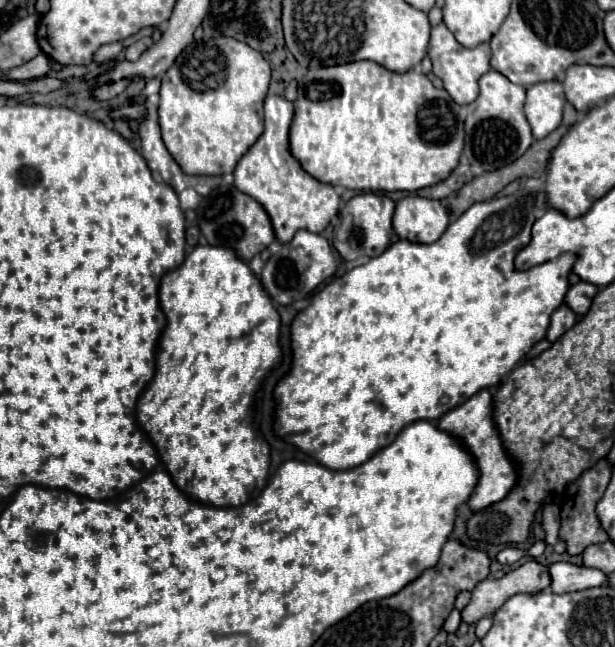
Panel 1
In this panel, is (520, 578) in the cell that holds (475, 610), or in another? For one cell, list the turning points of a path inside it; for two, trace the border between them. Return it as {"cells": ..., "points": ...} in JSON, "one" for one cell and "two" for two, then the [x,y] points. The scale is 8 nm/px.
{"cells":"one","points":[[498,597]]}

